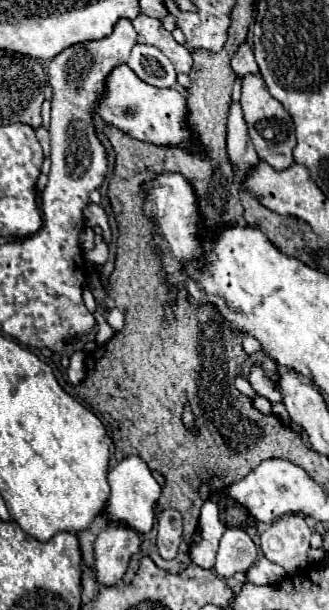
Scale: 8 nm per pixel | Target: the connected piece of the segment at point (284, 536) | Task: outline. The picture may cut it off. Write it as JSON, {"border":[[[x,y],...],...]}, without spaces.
{"border":[[[286,514],[278,518],[260,536],[260,548],[264,556],[280,564],[288,574],[300,574],[306,570],[306,552],[310,550],[312,530],[304,518]]]}

